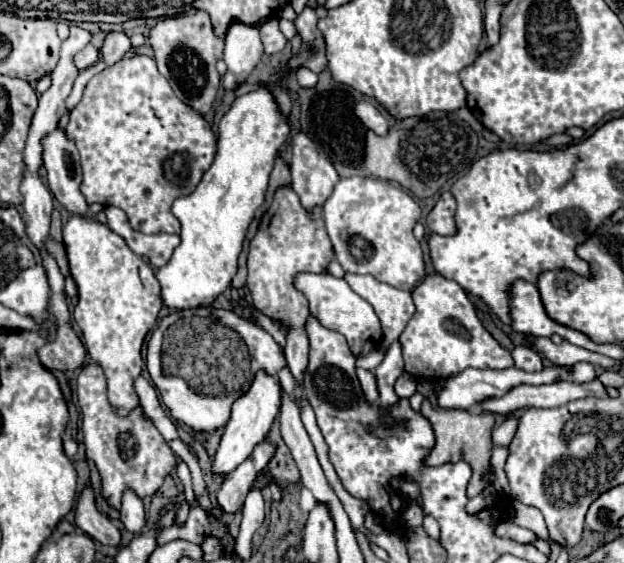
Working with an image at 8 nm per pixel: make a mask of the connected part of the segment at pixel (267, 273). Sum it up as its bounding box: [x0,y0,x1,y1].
[247,185,335,381]

